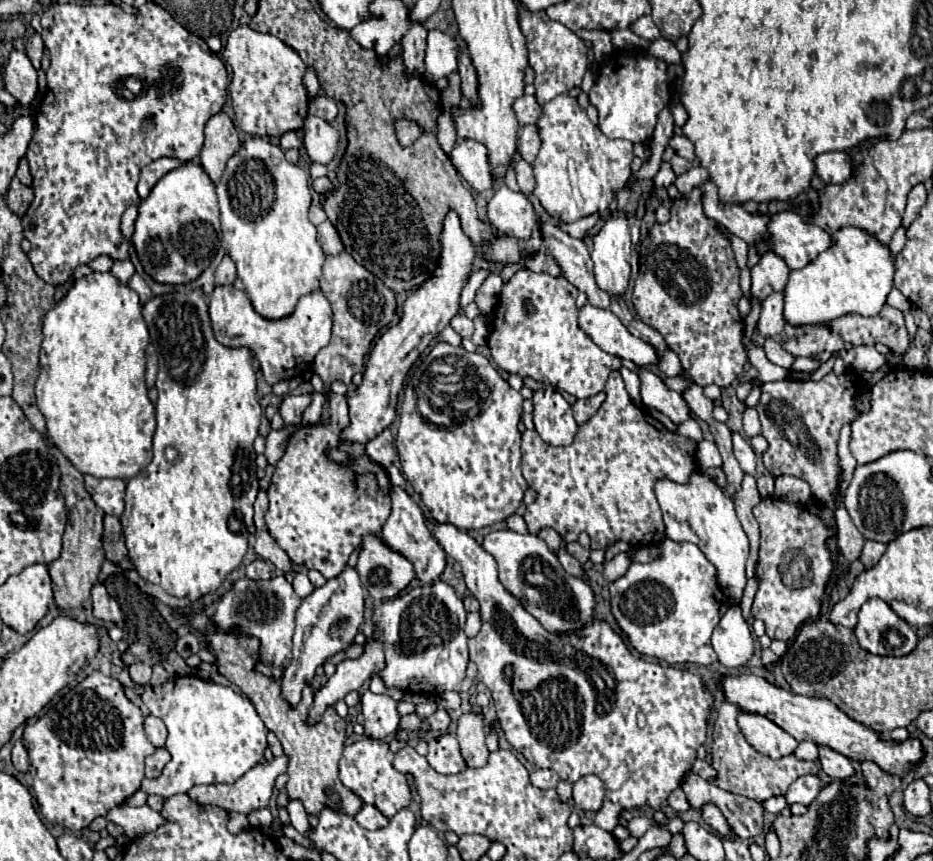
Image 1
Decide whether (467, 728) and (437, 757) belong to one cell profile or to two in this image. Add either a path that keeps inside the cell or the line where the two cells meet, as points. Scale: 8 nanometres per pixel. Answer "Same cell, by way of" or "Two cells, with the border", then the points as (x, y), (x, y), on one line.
Two cells, with the border (453, 732), (457, 736), (459, 747), (462, 756), (466, 761), (467, 767)

